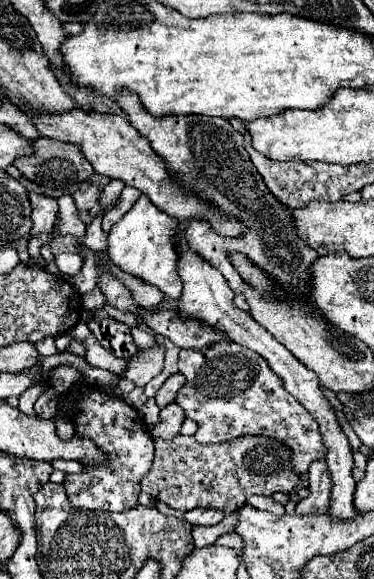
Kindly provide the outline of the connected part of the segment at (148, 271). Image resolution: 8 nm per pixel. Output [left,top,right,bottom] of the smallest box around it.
[109,194,183,300]

